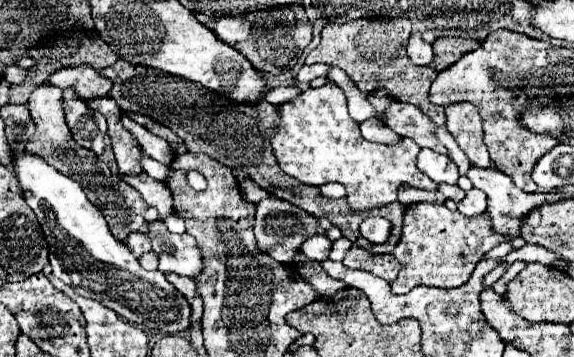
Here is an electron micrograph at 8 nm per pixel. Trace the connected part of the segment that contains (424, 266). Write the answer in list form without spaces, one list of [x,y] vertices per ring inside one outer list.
[[[416,203],[408,205],[402,223],[402,237],[392,255],[400,263],[400,273],[392,283],[392,293],[404,295],[418,285],[452,289],[464,285],[476,263],[486,251],[500,245],[504,237],[496,235],[490,227],[490,217],[486,213],[476,217],[464,217],[458,211],[450,211],[446,205]]]

